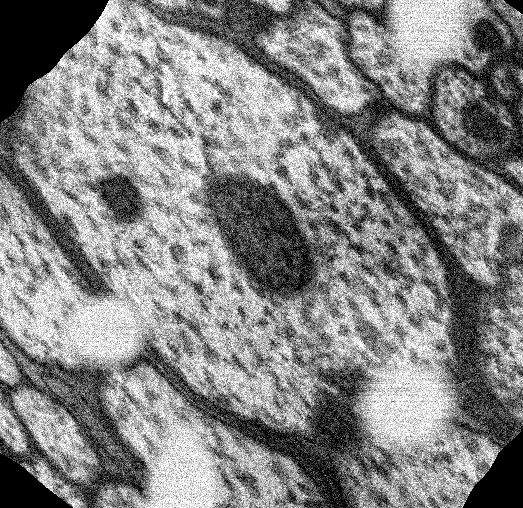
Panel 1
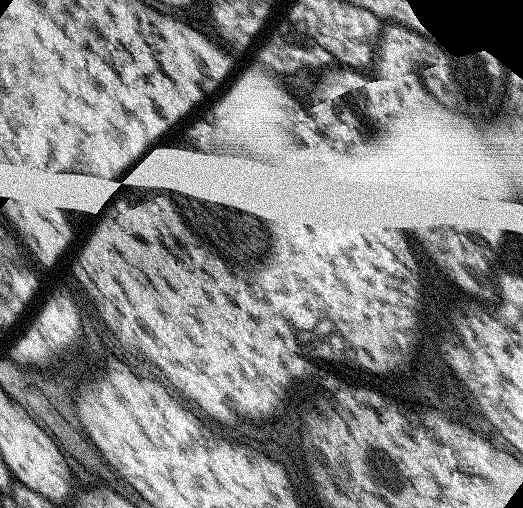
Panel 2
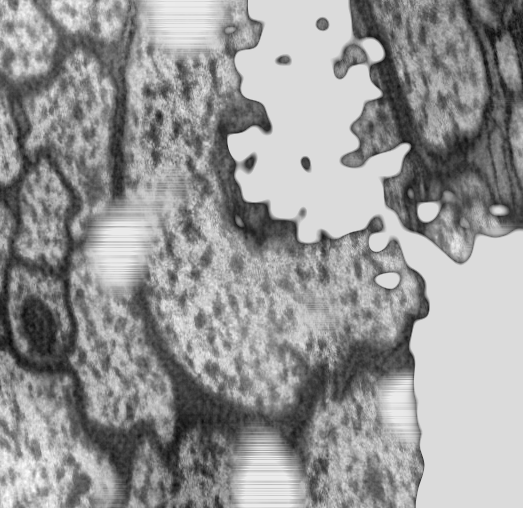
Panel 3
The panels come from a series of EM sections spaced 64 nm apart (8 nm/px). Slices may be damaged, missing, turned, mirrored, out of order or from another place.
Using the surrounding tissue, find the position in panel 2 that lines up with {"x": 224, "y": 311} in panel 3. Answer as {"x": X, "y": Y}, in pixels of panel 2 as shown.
{"x": 332, "y": 260}

